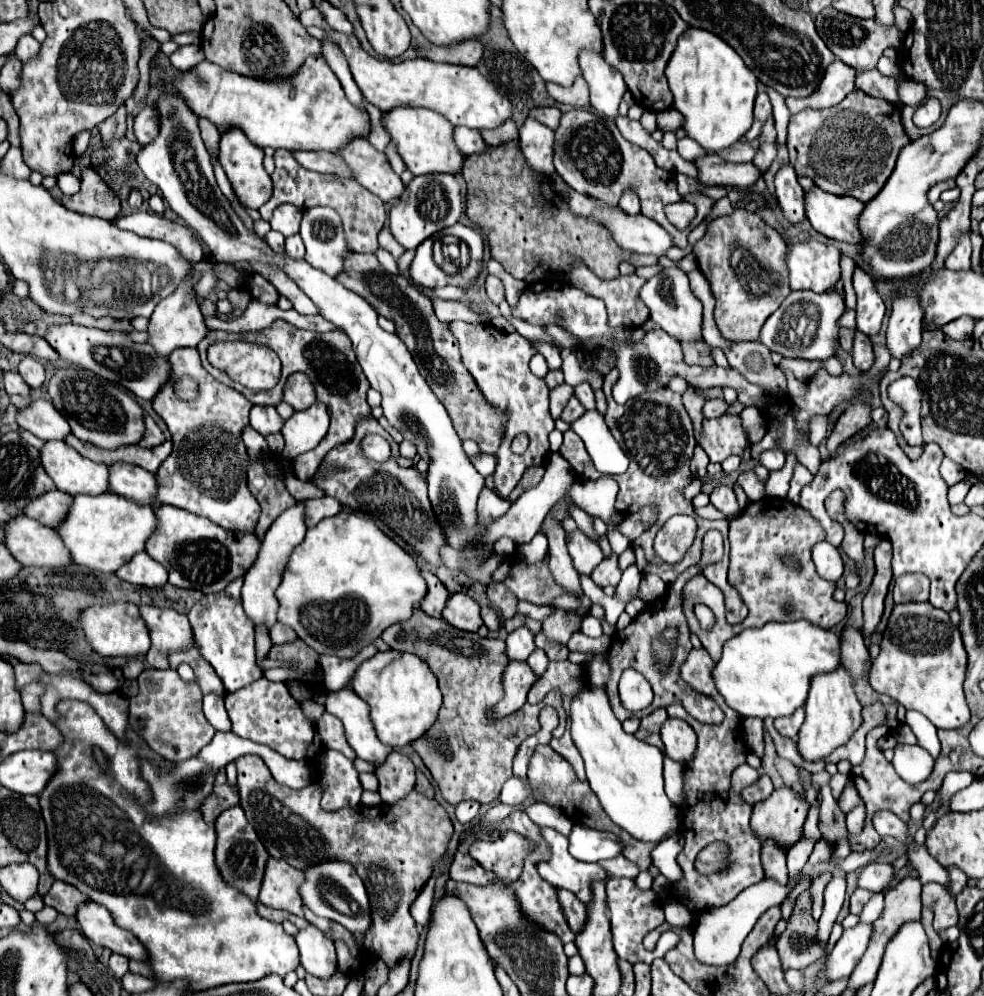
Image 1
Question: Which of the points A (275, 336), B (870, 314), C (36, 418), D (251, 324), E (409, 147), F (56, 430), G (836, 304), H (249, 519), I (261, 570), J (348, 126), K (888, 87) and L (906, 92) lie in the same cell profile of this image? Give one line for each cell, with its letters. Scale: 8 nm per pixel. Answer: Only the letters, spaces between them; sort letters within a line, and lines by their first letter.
A
B
C F
D
E
G
H
I
J
K
L

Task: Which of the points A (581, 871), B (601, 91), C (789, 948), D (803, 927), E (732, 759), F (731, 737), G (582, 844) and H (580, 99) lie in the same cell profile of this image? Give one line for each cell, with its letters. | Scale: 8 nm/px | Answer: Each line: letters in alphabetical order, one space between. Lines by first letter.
A
B
C D
E F
G
H

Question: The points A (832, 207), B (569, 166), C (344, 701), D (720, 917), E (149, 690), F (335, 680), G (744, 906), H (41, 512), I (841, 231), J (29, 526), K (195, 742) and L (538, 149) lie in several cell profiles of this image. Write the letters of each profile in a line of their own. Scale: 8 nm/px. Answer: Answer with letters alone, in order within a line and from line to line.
A I
B
C
D G
E K
F
H
J
L

